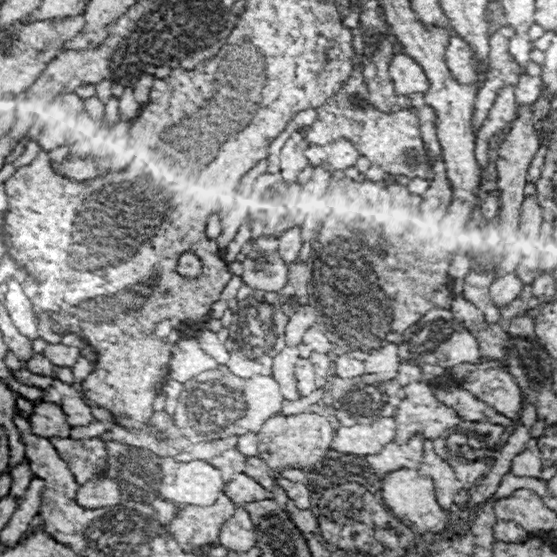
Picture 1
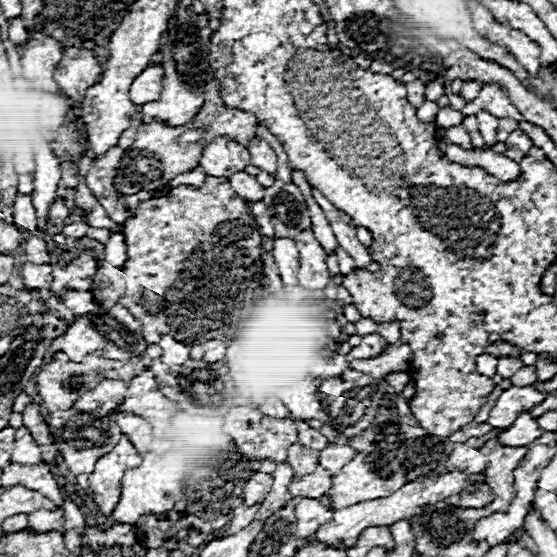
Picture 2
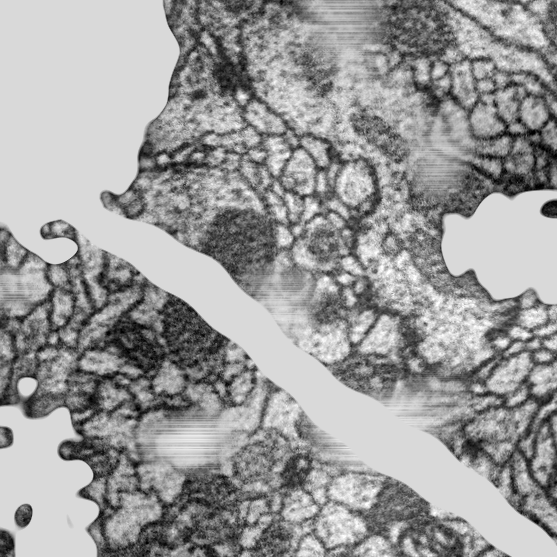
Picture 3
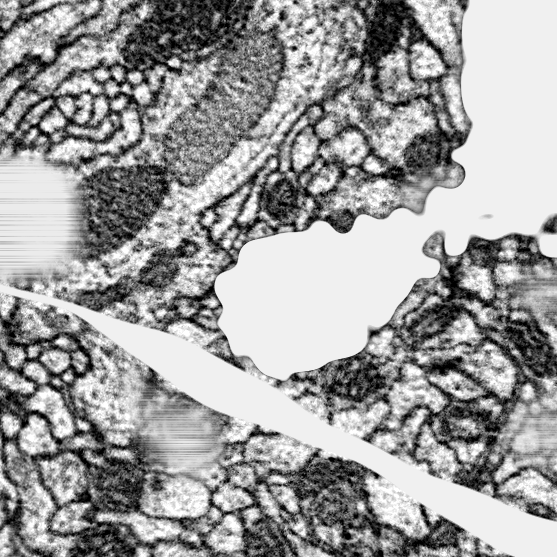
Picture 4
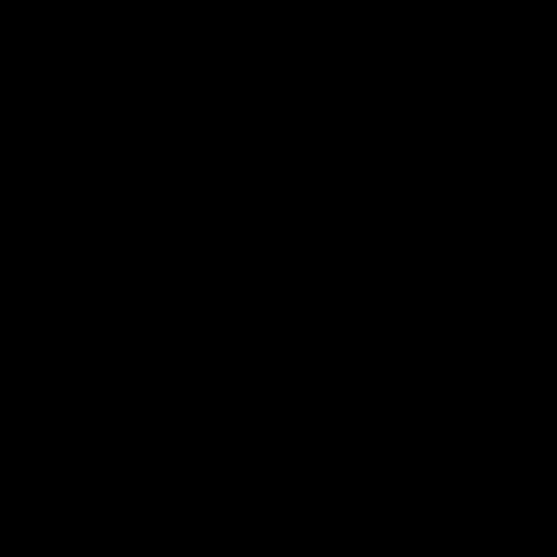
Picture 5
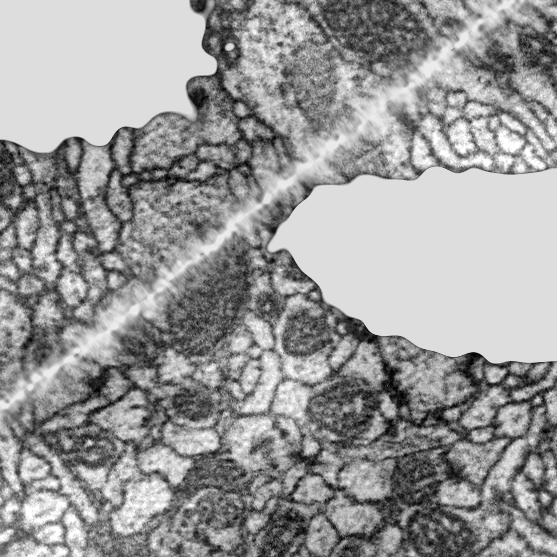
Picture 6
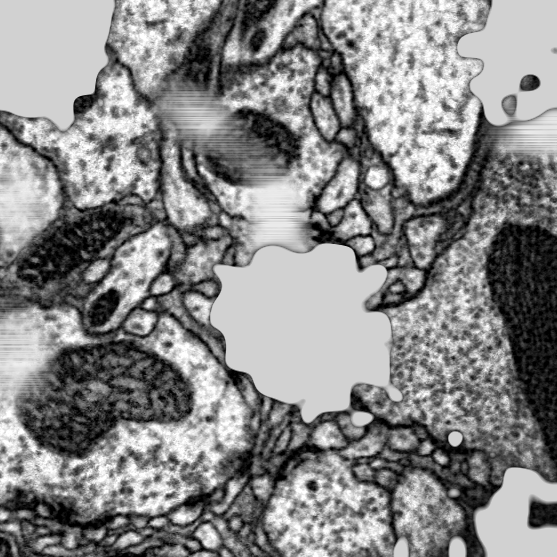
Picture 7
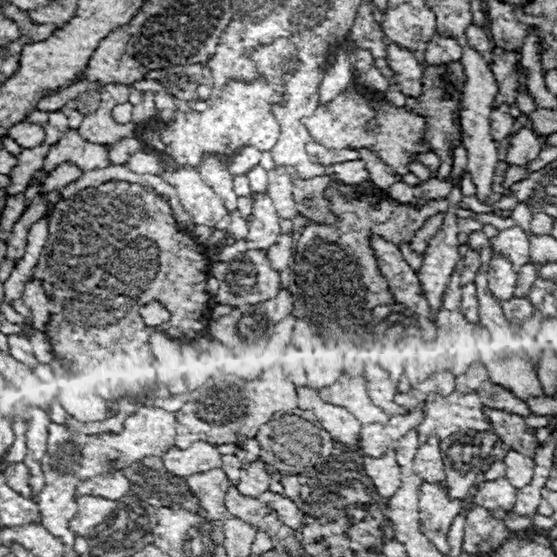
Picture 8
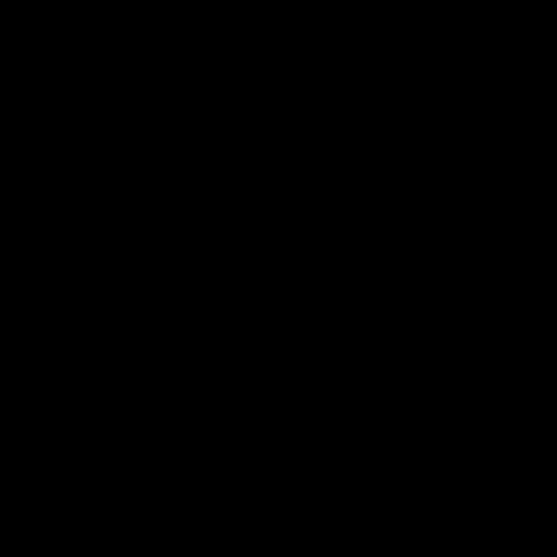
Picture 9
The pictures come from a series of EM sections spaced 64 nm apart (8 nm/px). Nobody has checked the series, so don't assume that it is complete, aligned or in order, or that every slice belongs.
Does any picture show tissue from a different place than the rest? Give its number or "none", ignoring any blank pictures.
7

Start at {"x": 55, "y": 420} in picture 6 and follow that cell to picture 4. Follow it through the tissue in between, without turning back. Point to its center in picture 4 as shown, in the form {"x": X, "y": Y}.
{"x": 456, "y": 384}

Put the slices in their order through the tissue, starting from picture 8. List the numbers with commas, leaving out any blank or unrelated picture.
8, 3, 6, 1, 4, 2

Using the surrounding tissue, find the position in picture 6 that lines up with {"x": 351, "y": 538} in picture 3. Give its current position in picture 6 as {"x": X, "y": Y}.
{"x": 361, "y": 521}

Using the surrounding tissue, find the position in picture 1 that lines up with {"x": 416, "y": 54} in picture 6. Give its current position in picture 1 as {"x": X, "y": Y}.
{"x": 140, "y": 54}

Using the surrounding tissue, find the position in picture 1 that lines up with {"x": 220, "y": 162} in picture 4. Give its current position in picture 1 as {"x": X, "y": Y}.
{"x": 208, "y": 169}

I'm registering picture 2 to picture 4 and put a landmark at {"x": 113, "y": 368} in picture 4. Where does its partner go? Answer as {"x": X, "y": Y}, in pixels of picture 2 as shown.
{"x": 450, "y": 362}

